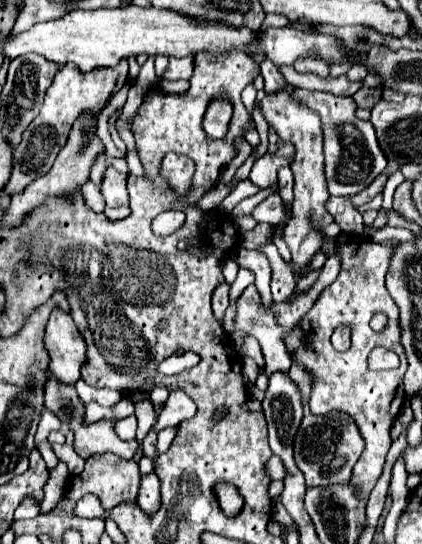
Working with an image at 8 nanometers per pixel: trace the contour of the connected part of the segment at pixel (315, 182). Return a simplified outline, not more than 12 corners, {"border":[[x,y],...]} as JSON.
{"border":[[291,98],[261,100],[269,126],[295,146],[293,218],[283,230],[293,266],[307,270],[329,224],[323,128]]}

